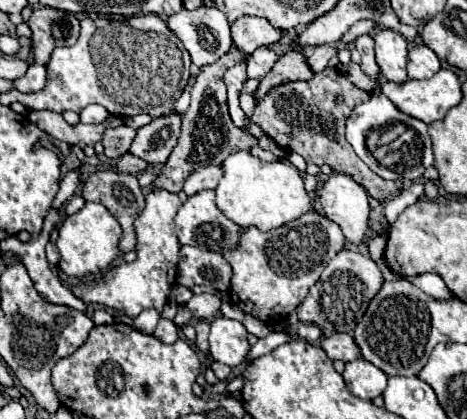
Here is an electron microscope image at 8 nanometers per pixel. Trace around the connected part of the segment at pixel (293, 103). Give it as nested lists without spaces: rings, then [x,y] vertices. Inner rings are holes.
[[[325,69],[321,73],[315,73],[309,81],[295,81],[285,83],[275,89],[271,89],[261,101],[257,101],[257,107],[253,111],[253,121],[263,127],[263,131],[275,139],[275,143],[285,149],[287,153],[295,151],[299,153],[307,163],[315,165],[329,165],[333,171],[351,175],[359,185],[367,189],[367,193],[377,201],[387,201],[393,195],[401,191],[399,181],[385,181],[377,173],[373,173],[353,151],[353,147],[345,139],[345,119],[353,111],[353,107],[365,99],[369,99],[371,93],[355,87],[347,81],[347,77],[339,71]],[[343,95],[345,101],[337,103],[335,97]]]

